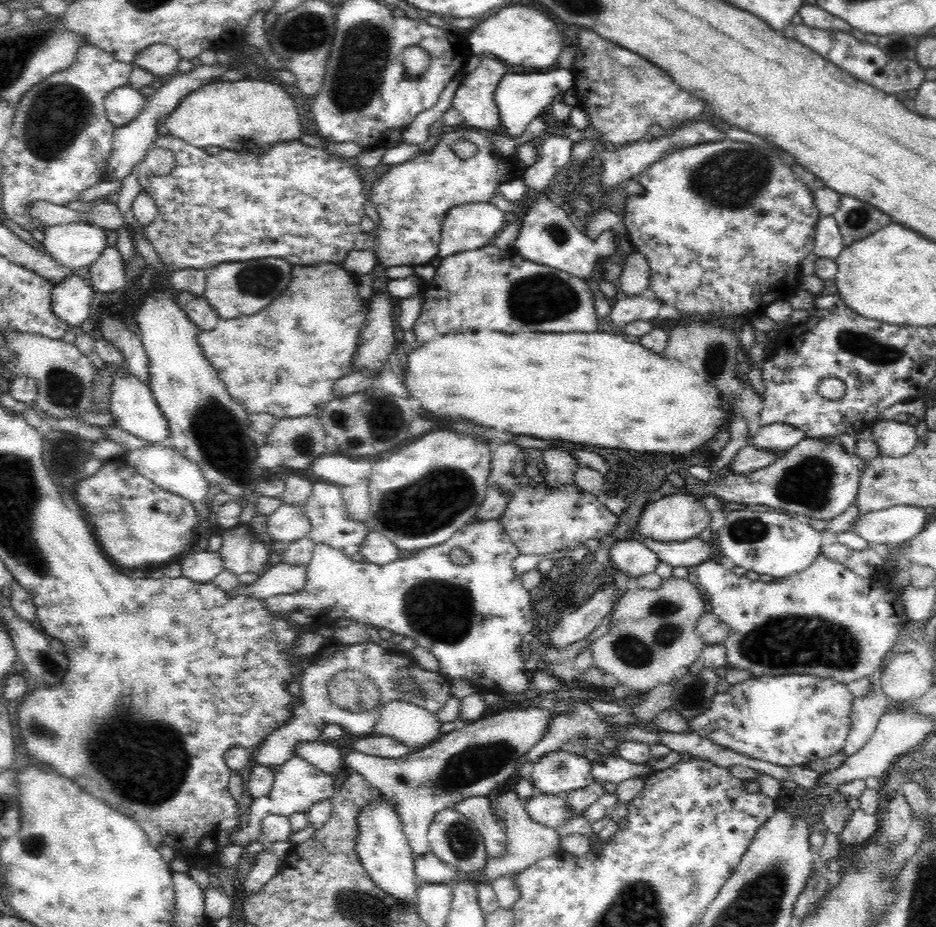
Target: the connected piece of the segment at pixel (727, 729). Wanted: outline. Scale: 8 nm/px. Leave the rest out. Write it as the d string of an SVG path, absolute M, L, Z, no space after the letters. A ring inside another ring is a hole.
M810 674L752 676L732 685L726 692L716 693L705 711L687 721L693 732L708 737L722 748L778 766L806 767L814 760L828 758L843 750L852 726L854 698L855 696L848 691L847 684L834 681L830 677Z

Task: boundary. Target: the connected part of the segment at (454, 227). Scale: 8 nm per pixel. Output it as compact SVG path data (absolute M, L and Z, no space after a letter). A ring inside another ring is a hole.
M466 202L448 210L441 230L441 243L439 244L438 256L446 258L456 252L466 252L466 250L478 250L491 244L496 234L504 228L506 211L492 205L490 202Z

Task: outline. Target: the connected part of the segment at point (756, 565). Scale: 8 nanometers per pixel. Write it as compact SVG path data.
M763 507L732 510L723 517L724 524L715 540L729 565L742 566L747 571L768 574L777 579L806 570L821 554L820 531L802 522L801 517Z

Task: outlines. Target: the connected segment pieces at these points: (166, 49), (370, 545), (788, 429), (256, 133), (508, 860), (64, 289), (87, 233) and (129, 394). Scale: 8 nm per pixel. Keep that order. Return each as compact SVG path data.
M154 44L140 50L133 64L136 64L161 79L170 78L170 73L174 72L180 64L180 53L166 44Z
M377 528L366 534L366 538L360 544L360 554L365 561L380 566L402 559L400 549L387 536L384 536Z
M782 422L763 426L755 433L750 443L761 450L780 451L780 453L790 451L806 438L805 433L796 426Z
M242 78L237 81L218 81L208 83L199 90L188 94L168 116L164 123L169 134L185 140L192 146L206 148L218 146L224 150L237 150L238 152L253 152L256 156L266 154L278 142L292 142L300 140L302 136L302 121L300 120L300 106L292 100L292 92L286 92L288 86L262 82L256 78Z
M507 786L500 787L495 791L493 797L496 798L496 805L504 811L503 820L506 823L506 839L508 839L507 854L500 859L490 859L485 866L484 876L486 882L492 883L493 881L502 878L502 876L510 876L510 874L518 874L527 870L529 866L536 865L541 859L553 856L556 852L560 851L561 840L558 837L556 828L544 826L538 822L534 822L528 811L524 808L523 801L520 800L514 788Z
M72 273L52 289L52 309L68 323L68 328L79 330L81 323L90 316L95 291L88 274Z
M91 222L54 225L44 233L44 250L72 270L92 266L108 246L106 231Z
M117 373L113 380L110 412L114 416L119 429L145 440L151 445L163 443L164 440L168 439L170 435L168 421L160 411L150 385L142 383L128 373L126 375Z

